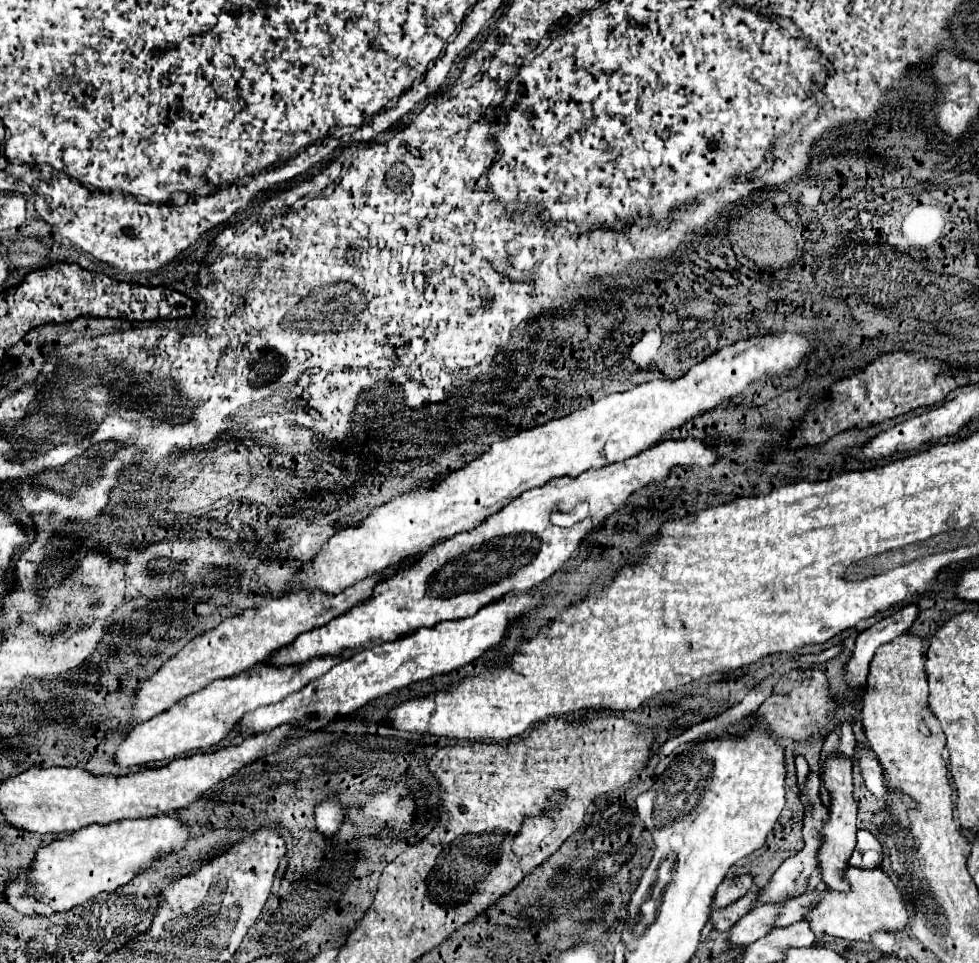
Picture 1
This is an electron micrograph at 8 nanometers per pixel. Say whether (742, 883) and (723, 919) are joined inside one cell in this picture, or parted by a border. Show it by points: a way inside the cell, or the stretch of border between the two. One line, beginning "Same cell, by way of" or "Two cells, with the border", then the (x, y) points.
Two cells, with the border (720, 909), (727, 907), (728, 905), (731, 905), (733, 902), (738, 901), (738, 899), (744, 897), (746, 893), (749, 893), (753, 889)

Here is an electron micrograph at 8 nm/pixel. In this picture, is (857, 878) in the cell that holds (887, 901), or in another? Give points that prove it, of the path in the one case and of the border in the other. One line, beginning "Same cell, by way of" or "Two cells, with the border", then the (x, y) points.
Same cell, by way of (873, 889)

